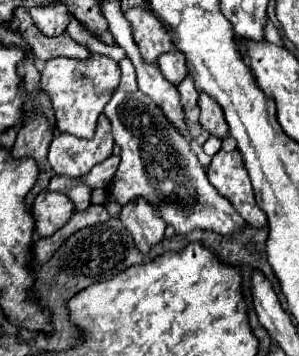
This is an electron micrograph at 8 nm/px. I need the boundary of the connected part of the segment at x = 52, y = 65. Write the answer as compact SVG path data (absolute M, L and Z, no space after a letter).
M92 53L84 61L56 57L50 59L42 69L42 89L50 93L56 111L56 127L60 133L72 133L76 137L90 139L96 129L96 119L110 99L112 89L120 81L118 63L106 55Z

